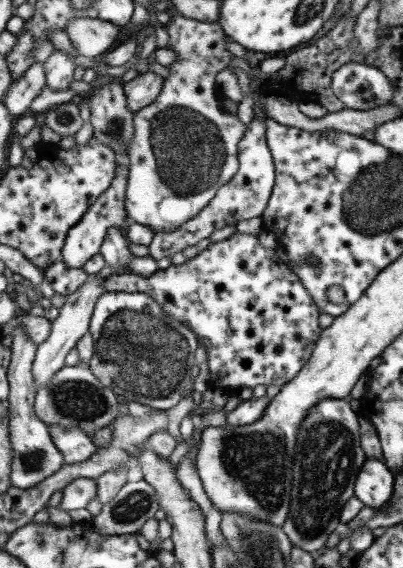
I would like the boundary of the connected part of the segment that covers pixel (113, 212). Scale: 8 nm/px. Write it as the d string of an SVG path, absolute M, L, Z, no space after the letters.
M127 164L124 169L121 169L121 166L123 165L117 167L118 172L112 187L104 195L101 195L97 203L88 209L84 218L69 230L68 238L62 249L63 259L69 268L83 268L95 255L101 254L105 238L108 237L108 231L112 227L123 227L125 219L130 219L126 210L130 170Z

